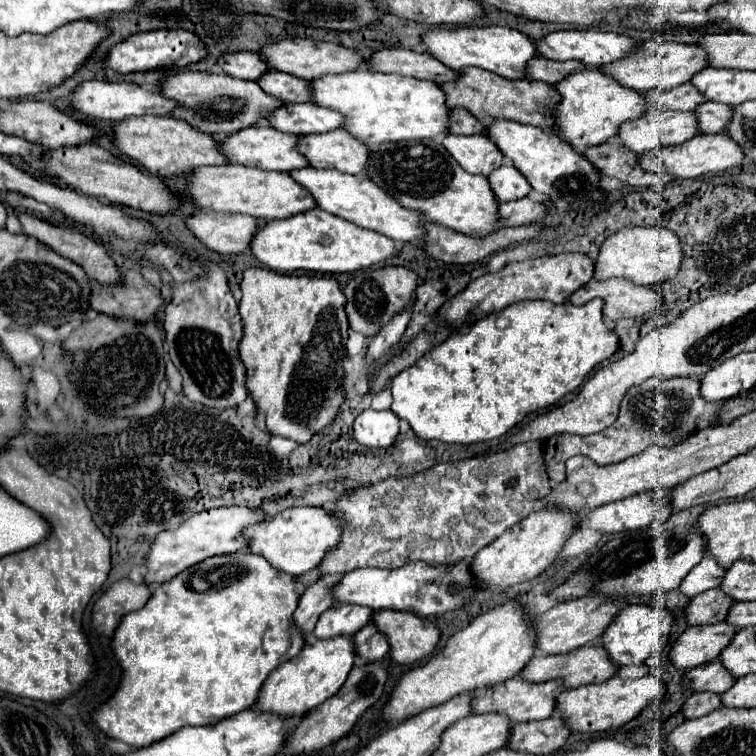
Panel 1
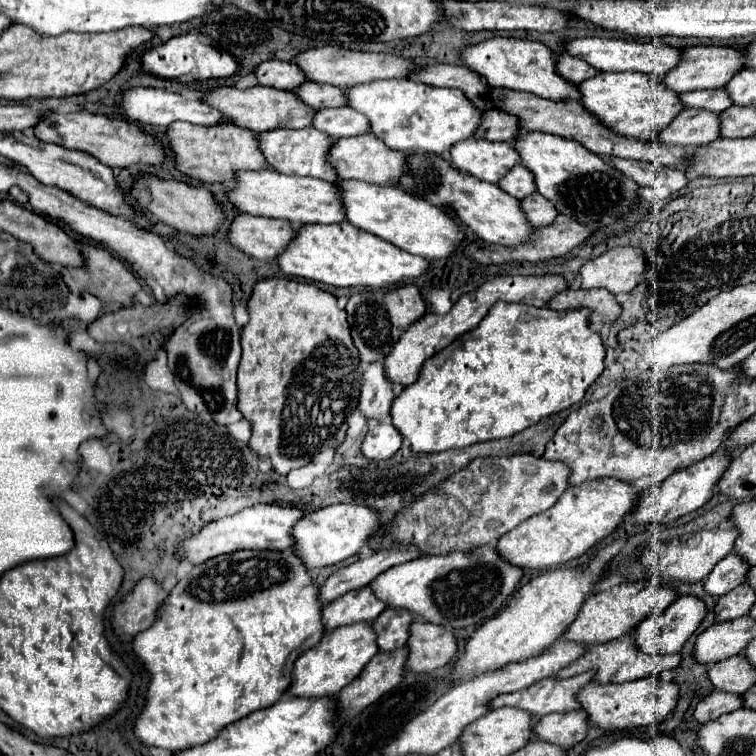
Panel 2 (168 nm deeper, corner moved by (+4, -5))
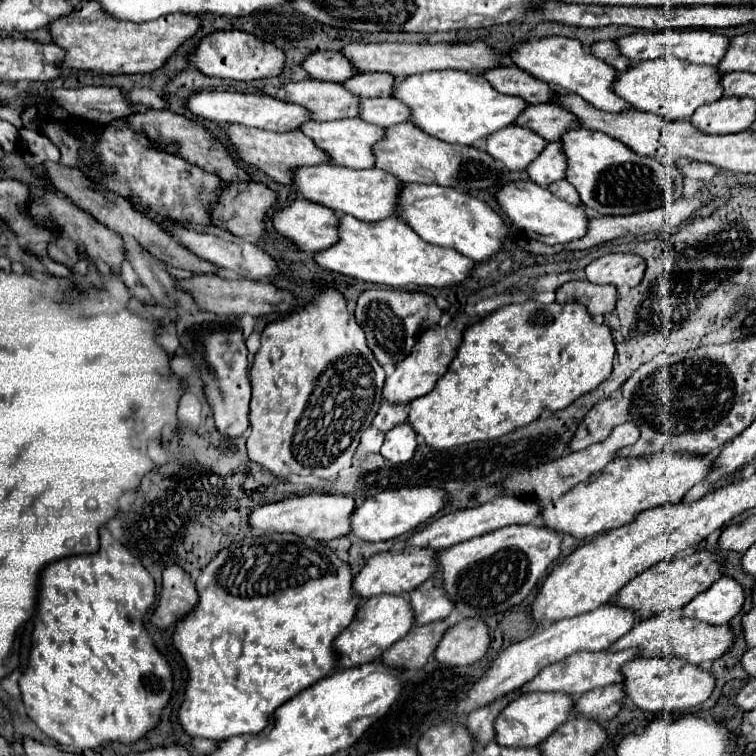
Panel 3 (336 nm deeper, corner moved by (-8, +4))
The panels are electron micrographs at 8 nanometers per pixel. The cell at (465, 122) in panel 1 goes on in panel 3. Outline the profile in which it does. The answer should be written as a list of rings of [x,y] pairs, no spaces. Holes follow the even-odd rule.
[[[544,103],[544,105],[530,105],[526,111],[518,117],[516,125],[534,129],[538,135],[542,135],[546,141],[560,141],[560,137],[576,127],[576,115],[566,111],[560,105]]]

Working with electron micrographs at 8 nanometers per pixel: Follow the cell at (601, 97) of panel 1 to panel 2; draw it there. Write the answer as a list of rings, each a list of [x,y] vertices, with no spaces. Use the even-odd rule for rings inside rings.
[[[600,72],[596,78],[588,78],[588,82],[578,84],[578,90],[582,92],[580,104],[584,104],[598,122],[608,126],[608,130],[624,134],[626,138],[646,138],[650,134],[658,134],[682,110],[676,92],[666,90],[660,84],[650,84],[648,76],[640,72]]]

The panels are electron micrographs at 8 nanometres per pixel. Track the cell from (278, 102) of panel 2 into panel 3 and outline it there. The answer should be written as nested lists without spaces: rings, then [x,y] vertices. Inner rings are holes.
[[[298,81],[284,87],[288,101],[306,107],[314,121],[340,121],[360,117],[360,97],[344,89],[340,83],[328,81]]]

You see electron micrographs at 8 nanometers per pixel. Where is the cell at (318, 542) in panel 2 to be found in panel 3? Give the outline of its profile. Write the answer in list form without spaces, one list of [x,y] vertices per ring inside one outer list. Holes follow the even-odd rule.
[[[430,485],[382,491],[356,507],[356,511],[352,513],[352,533],[364,541],[374,541],[374,543],[386,541],[426,523],[430,517],[442,511],[446,503],[448,503],[448,493],[444,493],[444,489],[440,487],[430,487]]]

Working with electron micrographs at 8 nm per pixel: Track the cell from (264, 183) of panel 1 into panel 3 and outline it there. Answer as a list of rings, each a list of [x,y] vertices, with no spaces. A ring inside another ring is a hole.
[[[312,165],[300,167],[294,171],[294,187],[302,191],[308,201],[318,201],[326,207],[332,207],[340,215],[354,215],[360,221],[380,221],[386,217],[396,217],[400,211],[400,191],[404,183],[392,173],[382,169],[348,169],[342,165]]]

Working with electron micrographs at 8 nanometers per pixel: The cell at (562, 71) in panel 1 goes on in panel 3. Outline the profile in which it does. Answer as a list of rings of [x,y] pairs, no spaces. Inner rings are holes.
[[[600,41],[600,43],[594,43],[592,45],[592,53],[600,59],[604,59],[606,63],[610,63],[618,73],[624,73],[630,63],[628,63],[628,57],[624,57],[618,49],[616,49],[616,41]]]

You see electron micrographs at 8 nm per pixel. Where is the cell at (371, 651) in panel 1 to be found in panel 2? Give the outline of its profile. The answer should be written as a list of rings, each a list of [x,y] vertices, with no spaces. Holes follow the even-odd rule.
[[[386,608],[386,610],[372,622],[380,652],[388,652],[388,650],[396,650],[396,648],[400,648],[400,646],[406,646],[408,626],[410,626],[410,624],[412,624],[412,614],[410,614],[410,612]]]

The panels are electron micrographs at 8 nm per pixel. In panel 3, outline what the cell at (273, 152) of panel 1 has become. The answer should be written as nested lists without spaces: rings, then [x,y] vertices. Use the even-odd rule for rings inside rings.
[[[342,119],[342,121],[330,121],[330,123],[318,123],[310,121],[302,129],[320,149],[328,149],[326,153],[332,155],[332,161],[336,165],[344,165],[350,169],[368,169],[374,167],[374,145],[384,139],[386,129],[380,125],[366,123],[362,119]]]

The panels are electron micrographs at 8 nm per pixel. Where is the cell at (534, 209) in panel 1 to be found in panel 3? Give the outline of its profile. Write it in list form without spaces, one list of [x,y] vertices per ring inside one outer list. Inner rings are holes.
[[[562,179],[562,181],[554,181],[548,189],[550,189],[556,197],[566,199],[566,201],[572,203],[572,205],[580,205],[580,203],[582,203],[582,201],[580,201],[580,195],[576,193],[576,189],[574,189],[566,179]]]

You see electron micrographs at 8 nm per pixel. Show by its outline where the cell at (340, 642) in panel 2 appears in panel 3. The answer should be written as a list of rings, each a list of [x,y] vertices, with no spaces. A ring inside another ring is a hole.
[[[386,593],[380,597],[370,597],[368,601],[364,601],[364,605],[360,605],[358,615],[350,623],[350,627],[344,633],[340,633],[338,639],[334,641],[336,643],[334,649],[340,655],[338,667],[348,669],[354,665],[378,661],[382,657],[382,653],[390,645],[400,641],[412,627],[414,627],[414,613],[412,613],[412,605],[410,605],[410,597],[386,595]]]

